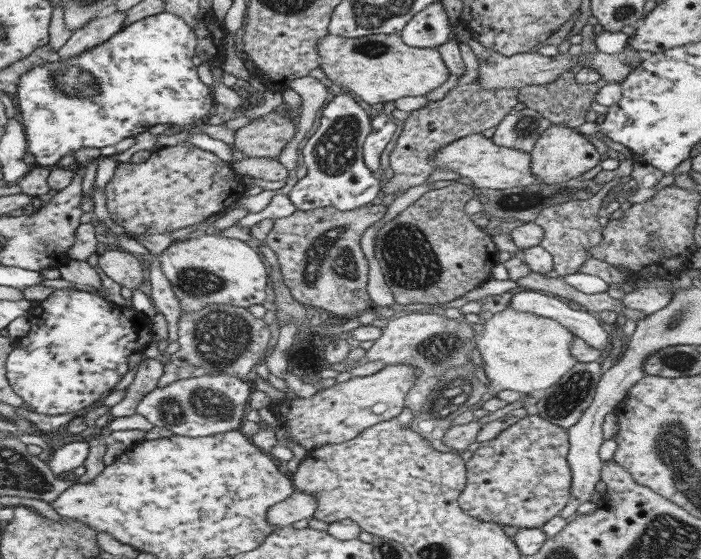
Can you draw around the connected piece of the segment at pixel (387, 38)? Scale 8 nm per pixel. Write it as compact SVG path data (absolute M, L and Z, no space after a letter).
M400 33L358 38L328 34L318 40L318 55L320 67L328 79L341 88L352 90L368 104L386 103L404 96L425 96L440 88L451 76L437 49L408 46Z

